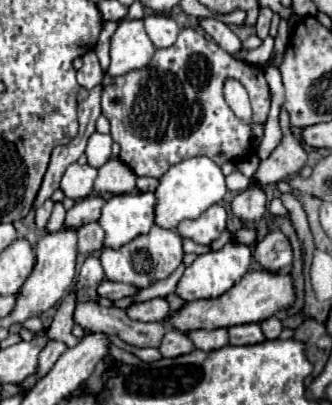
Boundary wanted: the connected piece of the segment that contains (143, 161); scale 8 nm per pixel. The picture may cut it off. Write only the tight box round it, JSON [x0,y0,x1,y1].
[102,28,270,178]

